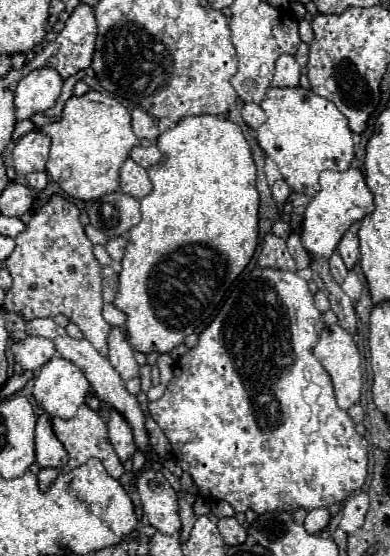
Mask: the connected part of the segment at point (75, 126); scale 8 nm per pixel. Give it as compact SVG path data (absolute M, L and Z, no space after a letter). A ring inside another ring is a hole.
M89 90L83 96L71 96L63 108L63 118L43 126L51 136L47 174L77 200L97 200L103 194L119 190L119 168L129 152L139 144L131 130L131 114L111 96Z

